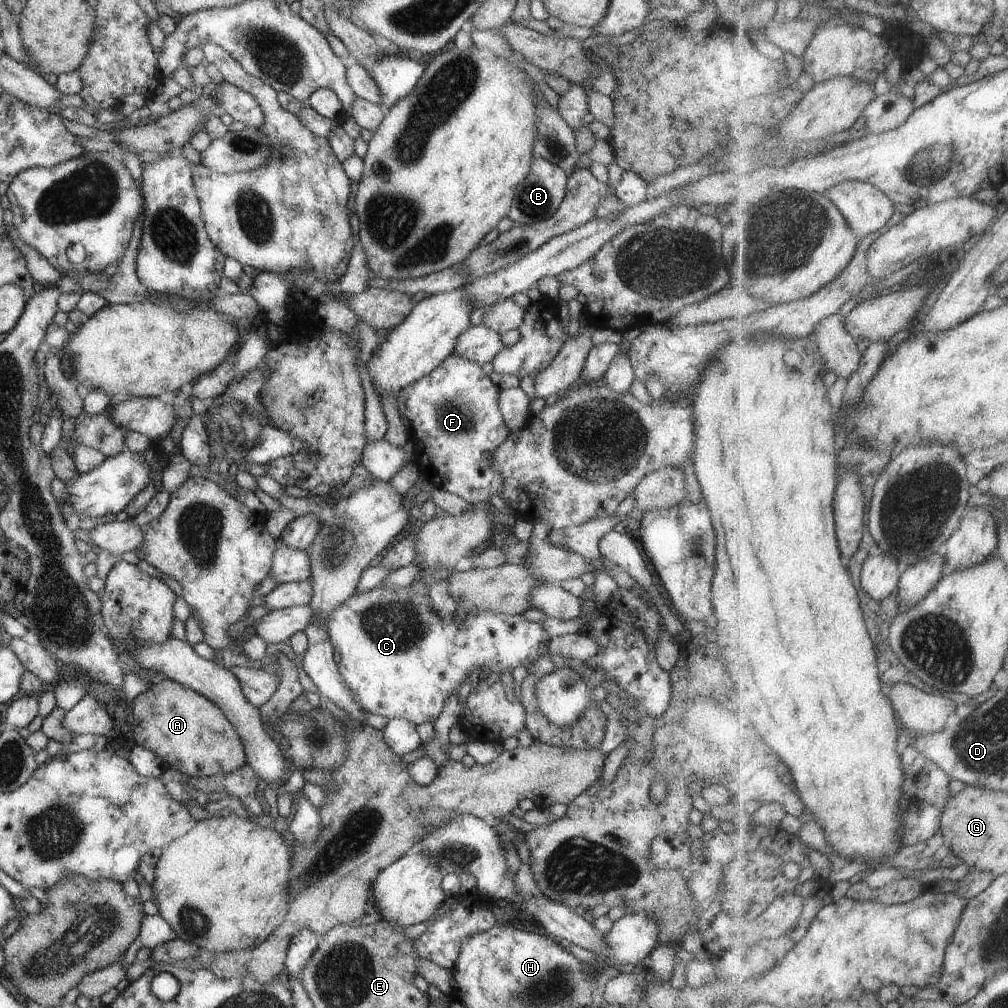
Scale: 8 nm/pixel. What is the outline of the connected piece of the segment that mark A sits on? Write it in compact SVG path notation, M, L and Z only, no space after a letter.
M163 679L139 694L132 705L135 742L154 751L162 759L164 770L174 768L189 777L209 777L247 763L242 741L230 721L216 704L195 690Z

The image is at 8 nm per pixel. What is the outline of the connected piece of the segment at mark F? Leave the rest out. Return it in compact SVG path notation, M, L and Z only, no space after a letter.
M452 353L430 374L404 387L397 394L398 410L407 417L409 438L413 440L416 448L414 465L428 480L429 486L458 495L473 504L487 501L490 496L501 493L504 480L501 474L492 470L491 465L493 452L510 434L499 409L500 391L501 389L484 373L481 364Z

